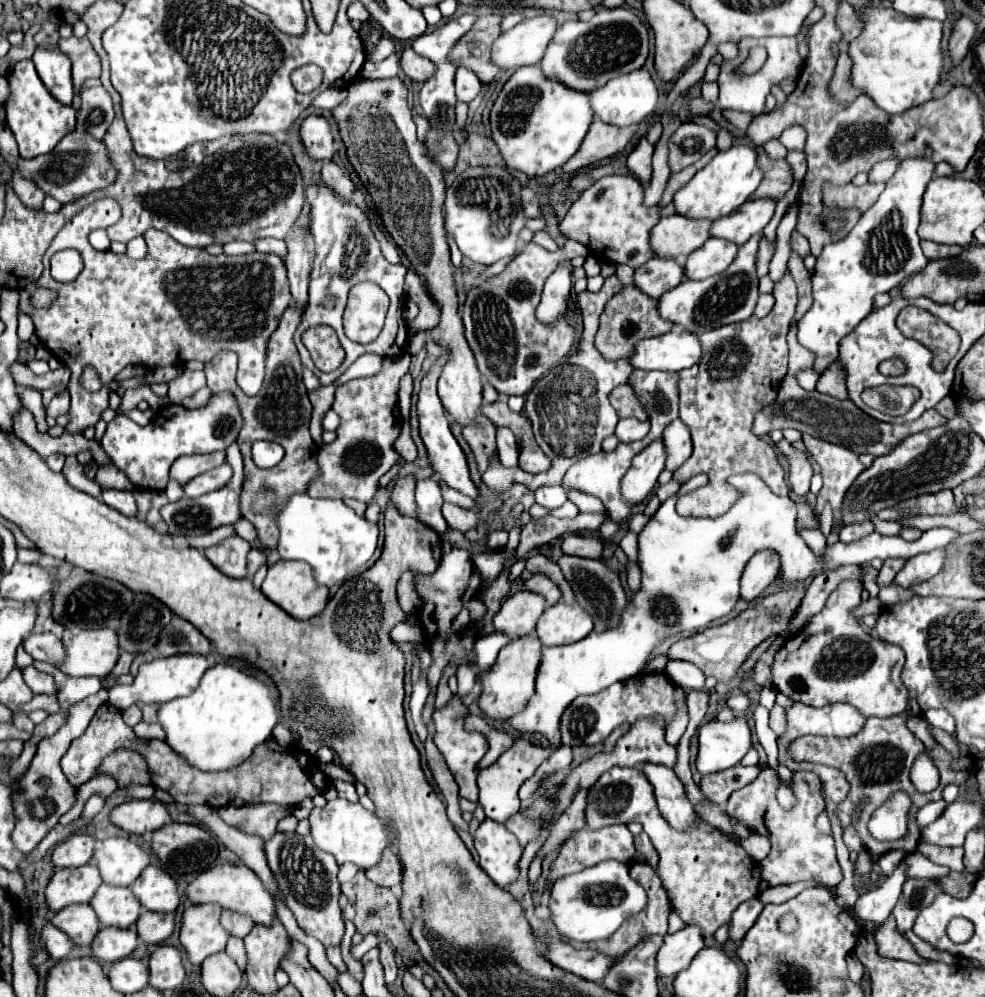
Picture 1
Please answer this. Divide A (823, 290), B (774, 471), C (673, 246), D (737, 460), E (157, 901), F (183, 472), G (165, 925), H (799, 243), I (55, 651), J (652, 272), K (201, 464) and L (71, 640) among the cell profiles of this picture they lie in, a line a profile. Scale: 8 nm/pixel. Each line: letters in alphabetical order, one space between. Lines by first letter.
A
B D
C
E
F K
G
H
I
J
L

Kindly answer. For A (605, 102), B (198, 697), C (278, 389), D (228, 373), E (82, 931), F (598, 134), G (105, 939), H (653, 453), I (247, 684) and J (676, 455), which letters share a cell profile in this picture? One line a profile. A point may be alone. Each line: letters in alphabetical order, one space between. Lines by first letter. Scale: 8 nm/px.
A
B I
C D
E
F
G
H
J

